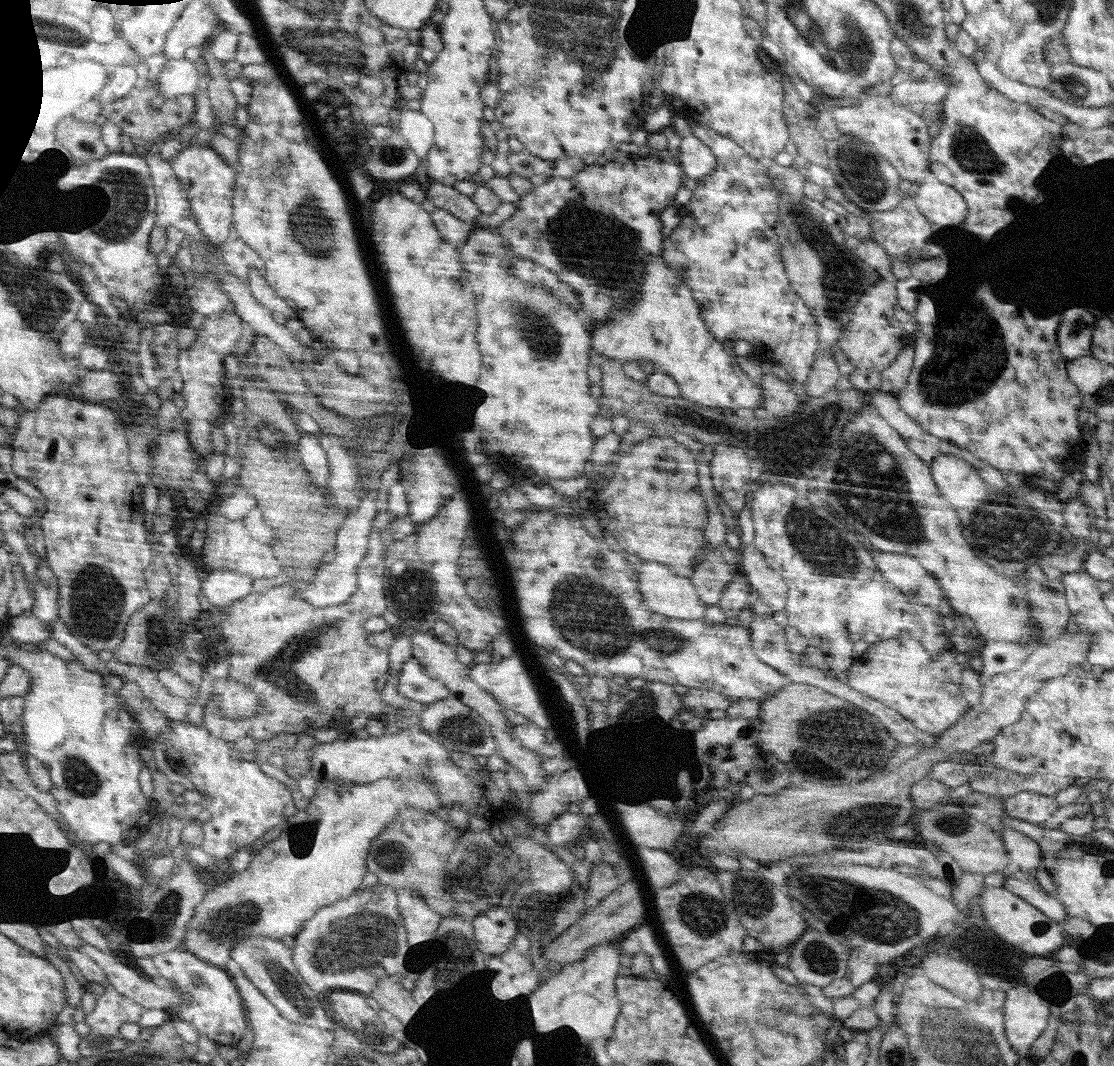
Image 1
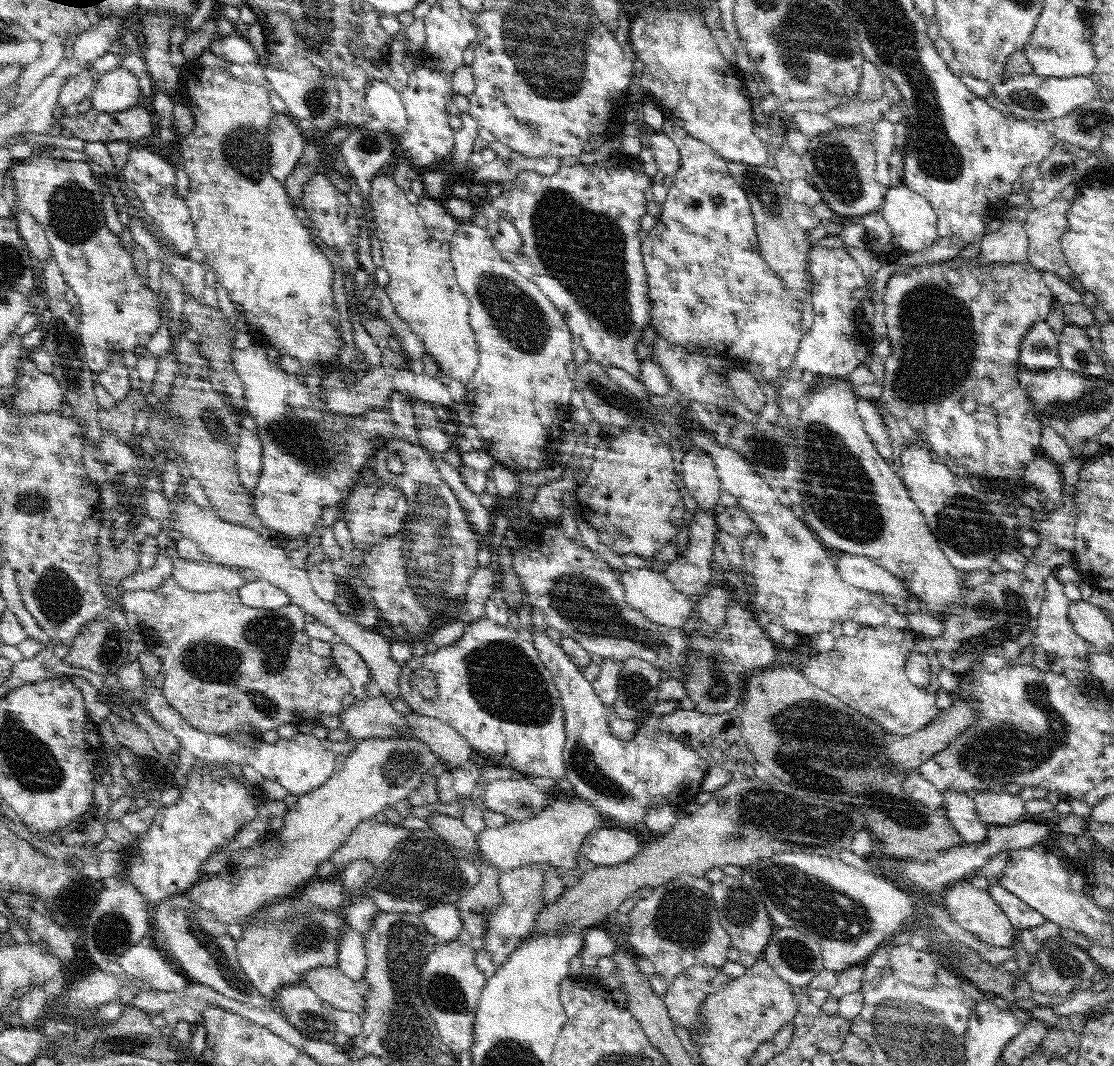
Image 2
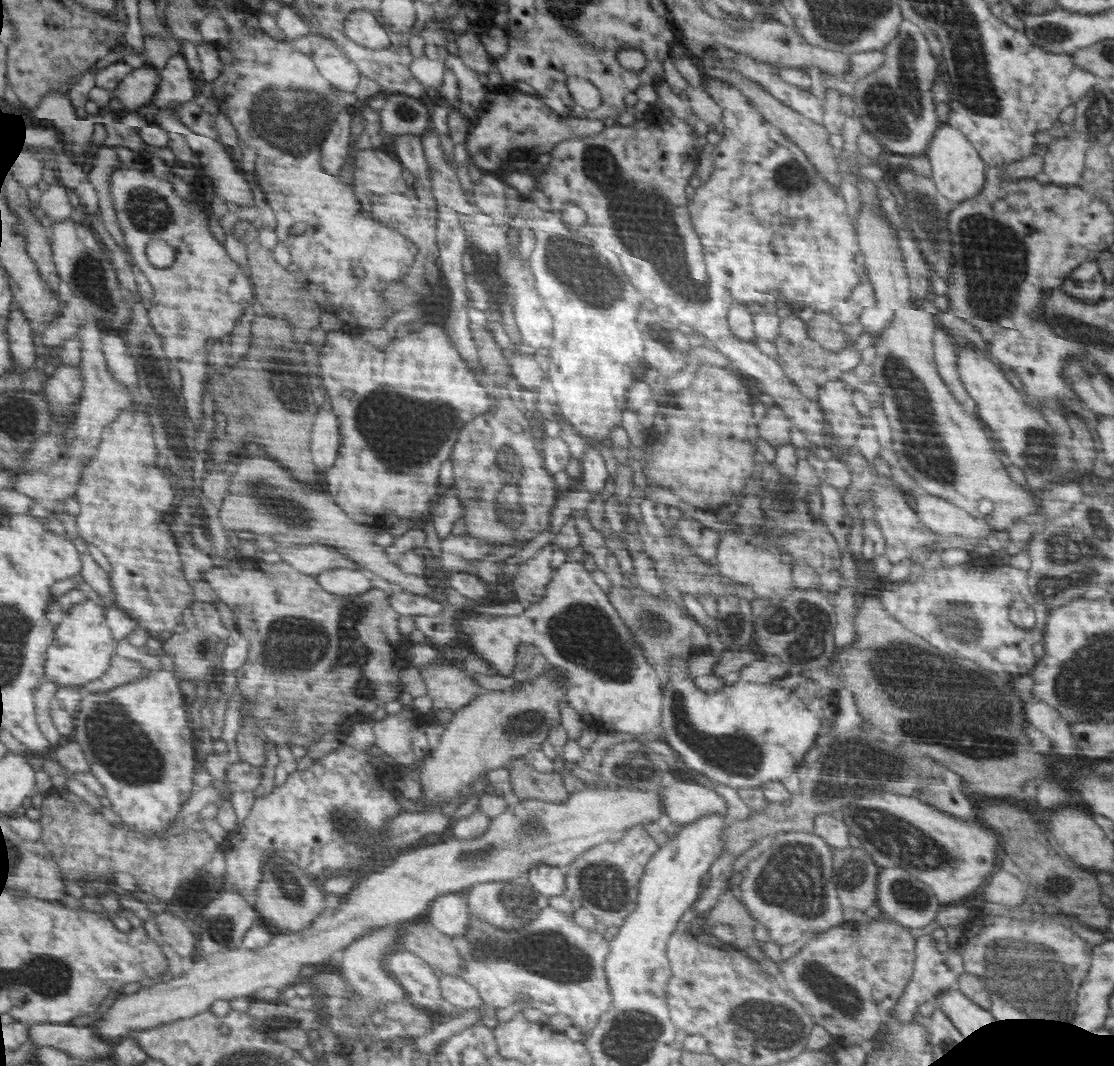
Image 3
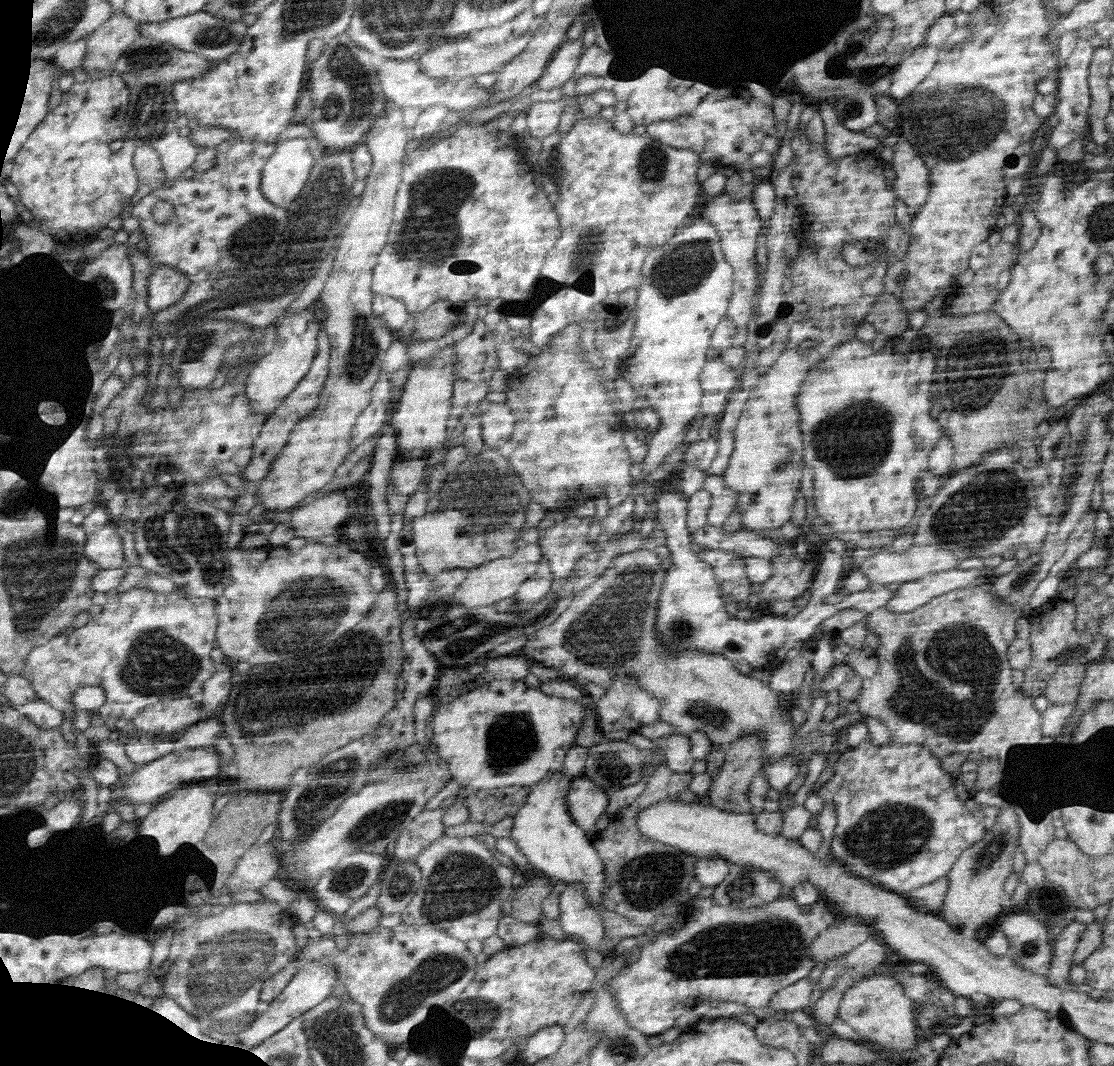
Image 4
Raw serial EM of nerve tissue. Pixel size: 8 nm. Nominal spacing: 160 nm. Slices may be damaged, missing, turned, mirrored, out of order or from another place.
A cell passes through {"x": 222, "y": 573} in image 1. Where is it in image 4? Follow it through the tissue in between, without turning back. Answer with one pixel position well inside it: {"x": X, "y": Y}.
{"x": 919, "y": 563}

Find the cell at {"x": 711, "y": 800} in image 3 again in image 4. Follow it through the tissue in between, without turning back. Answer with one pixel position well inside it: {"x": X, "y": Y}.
{"x": 585, "y": 800}

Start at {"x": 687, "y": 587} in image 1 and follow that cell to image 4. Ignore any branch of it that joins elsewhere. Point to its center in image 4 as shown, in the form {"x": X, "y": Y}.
{"x": 499, "y": 579}

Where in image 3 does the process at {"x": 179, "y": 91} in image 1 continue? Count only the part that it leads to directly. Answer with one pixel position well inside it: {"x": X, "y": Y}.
{"x": 138, "y": 89}

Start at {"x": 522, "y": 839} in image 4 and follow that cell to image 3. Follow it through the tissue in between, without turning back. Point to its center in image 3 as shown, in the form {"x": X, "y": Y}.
{"x": 631, "y": 1047}

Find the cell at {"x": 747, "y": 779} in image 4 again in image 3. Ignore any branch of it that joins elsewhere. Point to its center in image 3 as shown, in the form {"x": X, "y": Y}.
{"x": 528, "y": 784}

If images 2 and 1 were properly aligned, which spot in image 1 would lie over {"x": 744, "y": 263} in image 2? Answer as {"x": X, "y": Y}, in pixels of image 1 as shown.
{"x": 770, "y": 262}

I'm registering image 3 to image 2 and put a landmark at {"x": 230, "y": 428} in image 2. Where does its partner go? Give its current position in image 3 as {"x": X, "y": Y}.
{"x": 311, "y": 409}

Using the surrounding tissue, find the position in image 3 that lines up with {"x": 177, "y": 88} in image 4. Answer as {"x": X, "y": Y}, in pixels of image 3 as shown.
{"x": 1069, "y": 91}

